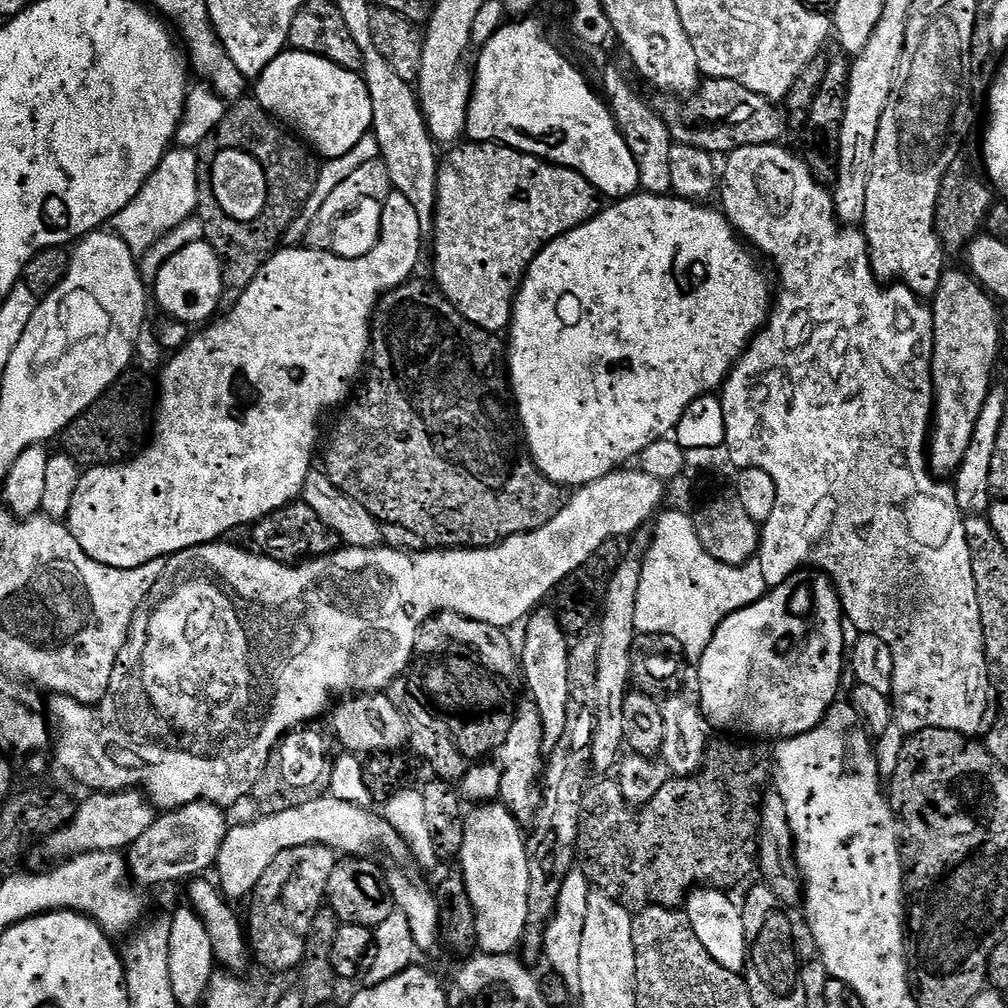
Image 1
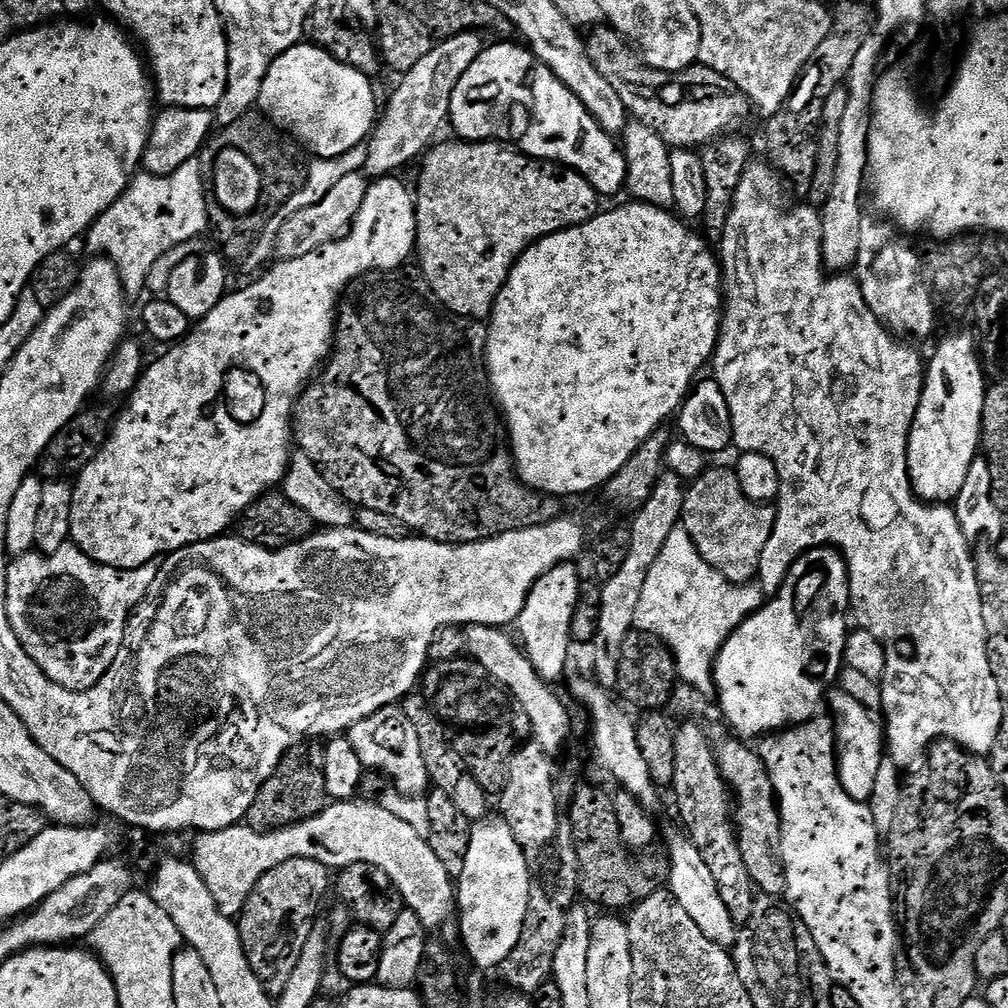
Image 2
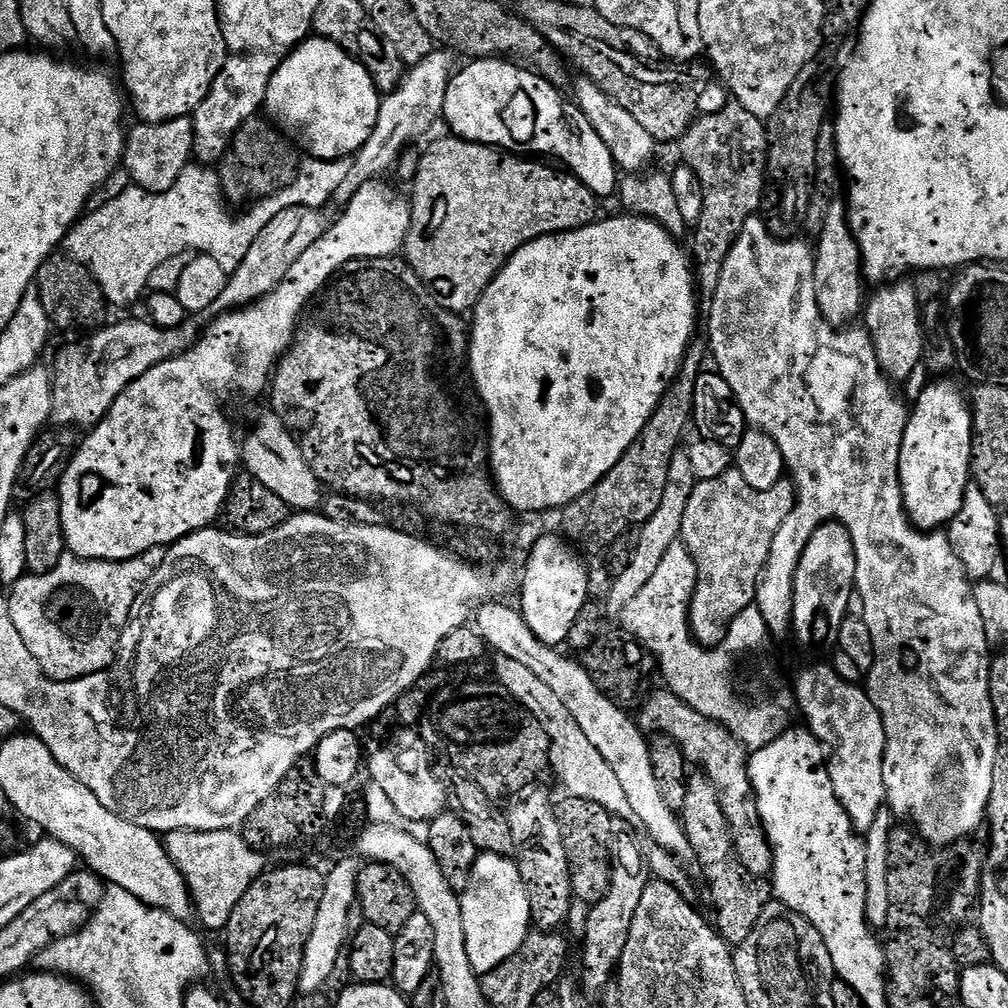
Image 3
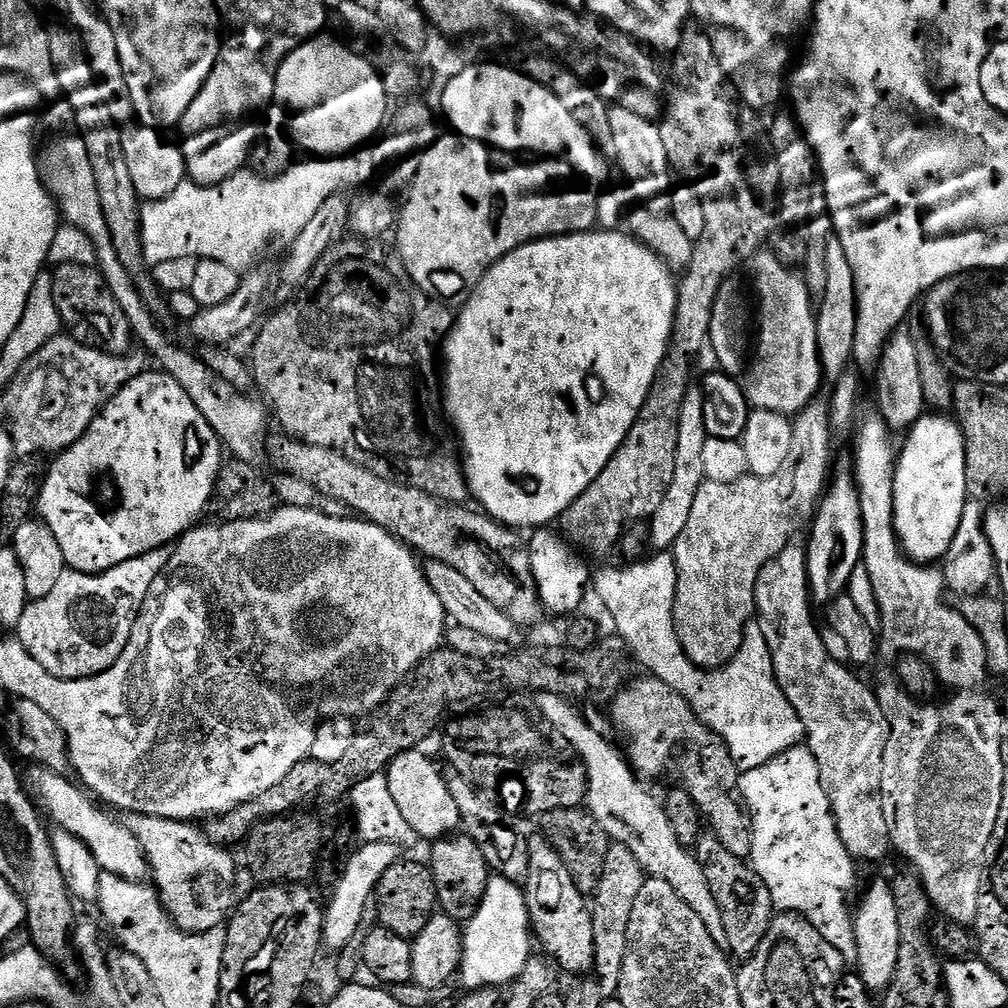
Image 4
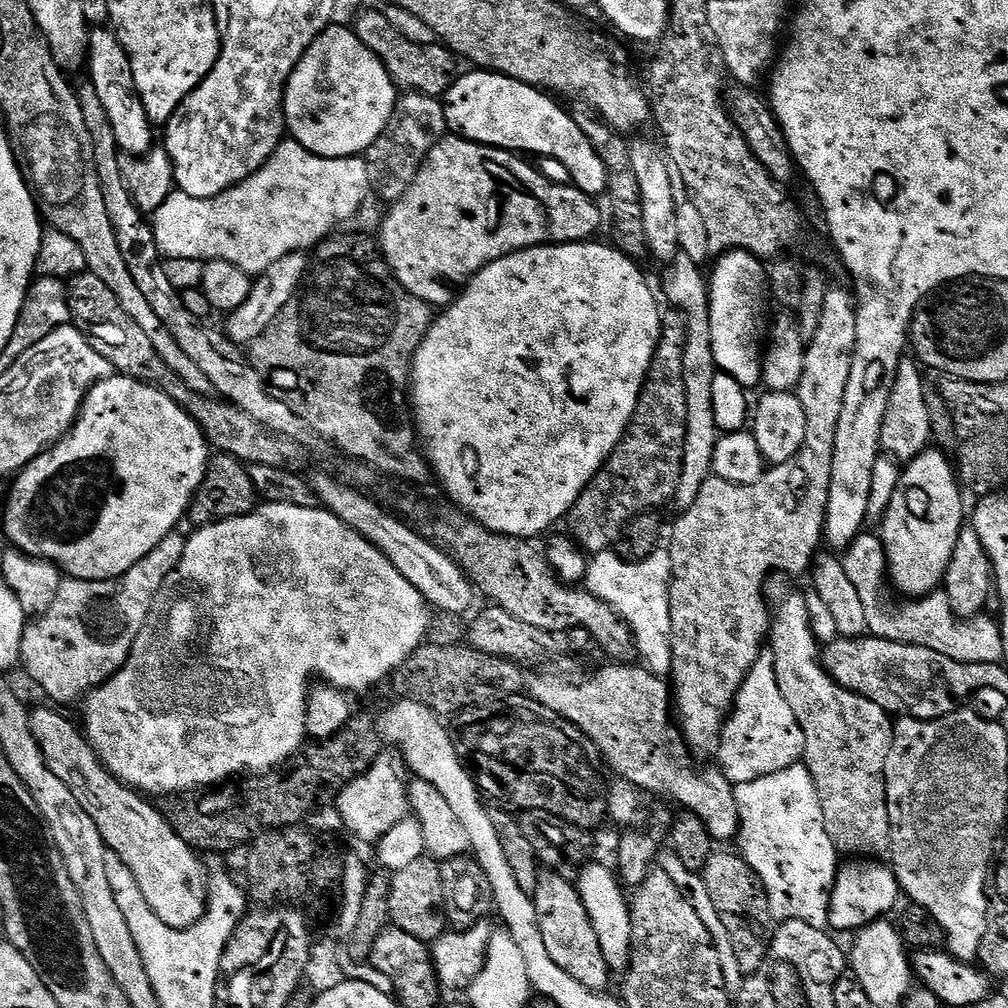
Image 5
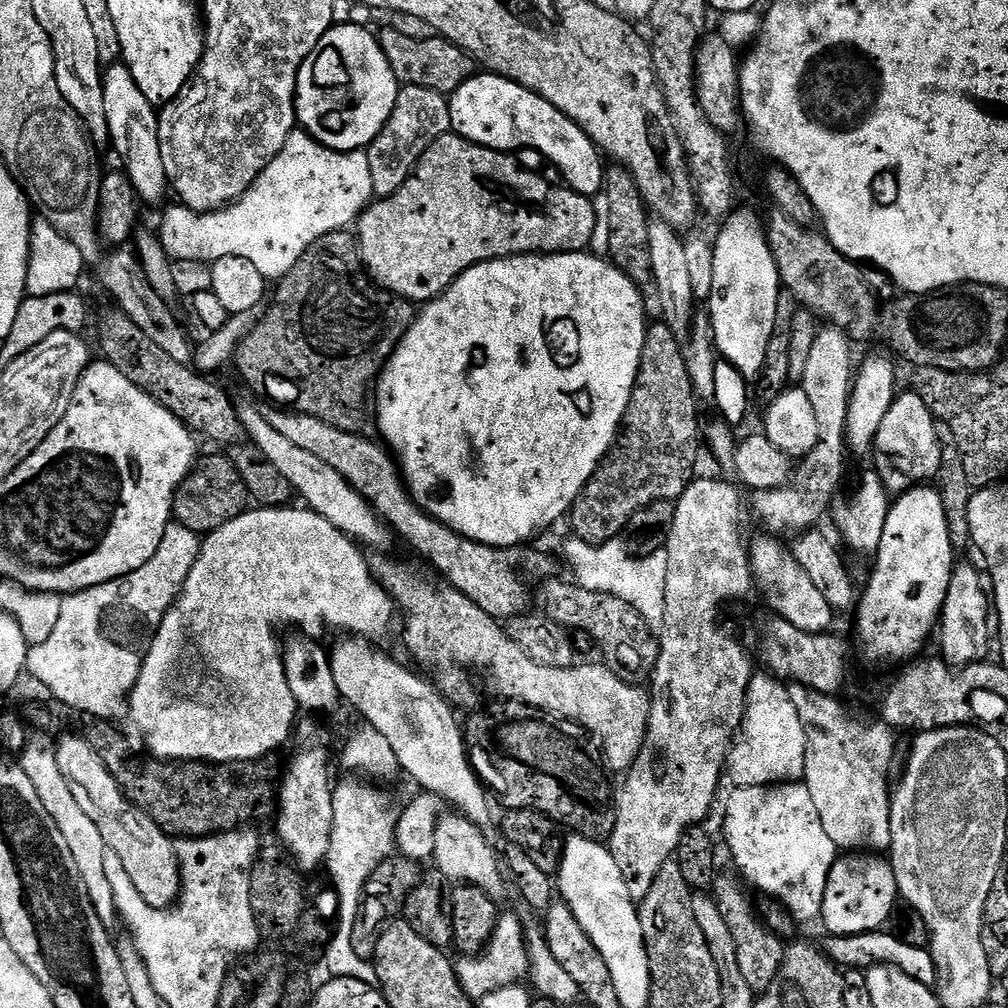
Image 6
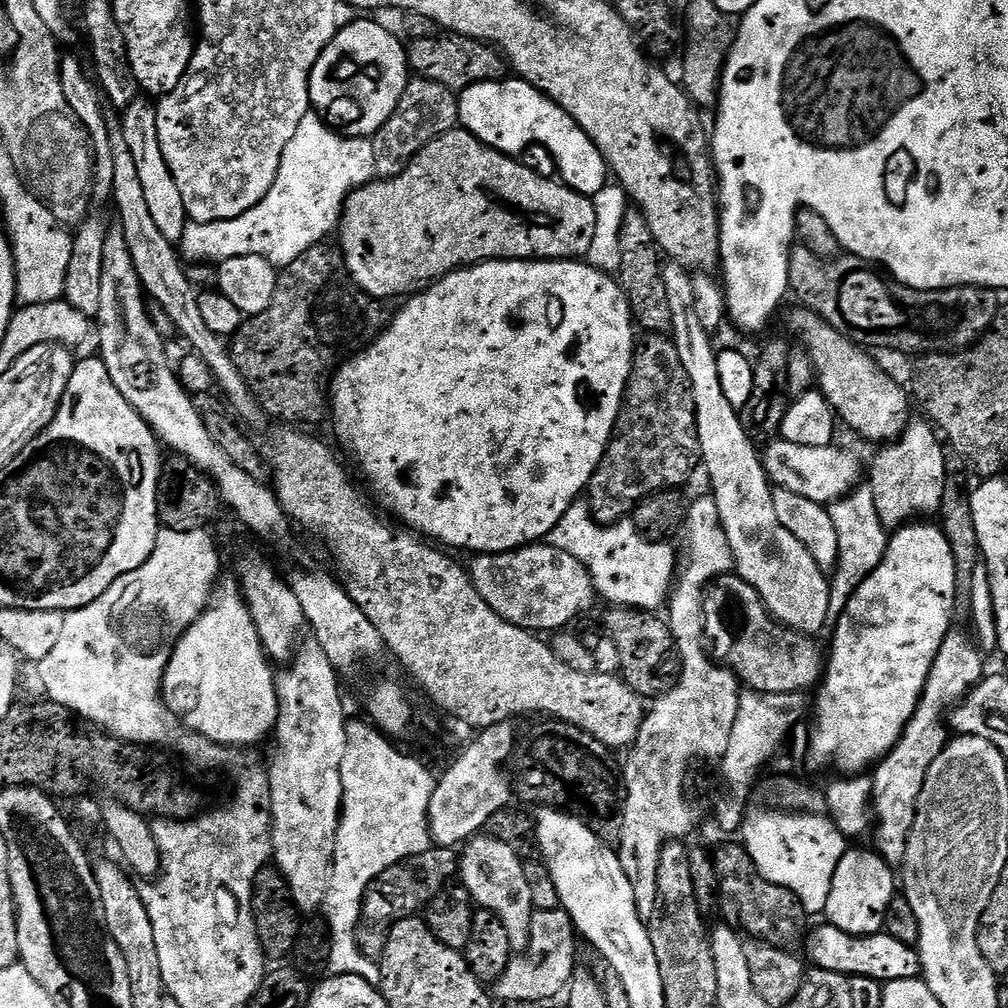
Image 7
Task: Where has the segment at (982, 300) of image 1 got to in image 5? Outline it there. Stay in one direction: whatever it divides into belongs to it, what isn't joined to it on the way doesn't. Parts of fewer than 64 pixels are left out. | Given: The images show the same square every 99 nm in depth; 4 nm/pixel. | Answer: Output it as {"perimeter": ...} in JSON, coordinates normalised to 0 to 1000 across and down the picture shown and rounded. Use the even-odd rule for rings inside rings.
{"perimeter":[[[922,446],[902,457],[893,469],[887,494],[883,494],[883,502],[877,508],[875,535],[881,556],[880,570],[883,572],[884,582],[889,582],[897,593],[914,593],[936,580],[942,554],[946,550],[946,542],[950,538],[950,530],[958,520],[956,496],[952,493],[954,481],[945,457],[943,460],[940,456],[943,455],[937,448]]]}

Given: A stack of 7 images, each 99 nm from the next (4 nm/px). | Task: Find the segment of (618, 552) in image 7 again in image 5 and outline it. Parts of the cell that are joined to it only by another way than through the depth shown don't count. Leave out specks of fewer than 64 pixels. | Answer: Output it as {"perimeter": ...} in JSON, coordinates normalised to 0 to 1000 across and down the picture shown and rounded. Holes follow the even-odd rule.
{"perimeter":[[[604,546],[602,548],[590,549],[583,557],[583,570],[581,572],[582,586],[588,587],[597,597],[605,599],[609,606],[615,611],[617,615],[623,618],[623,622],[627,625],[627,630],[631,632],[631,644],[633,646],[634,654],[637,656],[638,662],[643,666],[656,673],[662,672],[667,666],[667,622],[665,621],[665,577],[667,576],[667,559],[665,558],[665,550],[662,546],[652,546],[642,553],[640,560],[622,560],[615,552],[610,552],[610,547]]]}

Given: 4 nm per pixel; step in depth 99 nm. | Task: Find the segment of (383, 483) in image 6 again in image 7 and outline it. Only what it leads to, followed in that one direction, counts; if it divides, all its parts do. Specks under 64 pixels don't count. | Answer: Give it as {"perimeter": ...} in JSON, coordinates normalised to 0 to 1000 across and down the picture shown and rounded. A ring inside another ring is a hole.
{"perimeter":[[[543,538],[522,540],[513,544],[511,548],[485,548],[483,550],[472,550],[467,553],[468,561],[463,561],[462,566],[468,573],[470,585],[478,589],[478,597],[490,605],[502,617],[506,617],[515,623],[522,623],[525,627],[533,629],[551,629],[563,624],[563,618],[574,616],[576,612],[587,603],[591,595],[591,579],[587,576],[588,568],[584,561],[573,558],[562,546],[554,546],[550,541]]]}

